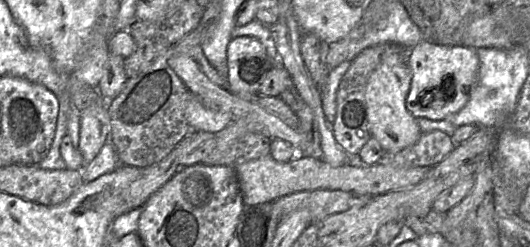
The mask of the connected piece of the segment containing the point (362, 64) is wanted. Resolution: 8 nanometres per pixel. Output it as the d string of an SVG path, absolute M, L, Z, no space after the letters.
M379 44L362 51L350 61L350 67L340 81L336 97L336 117L333 133L337 143L349 154L358 155L371 137L365 100L366 85L379 65L409 64L410 48L398 44Z

